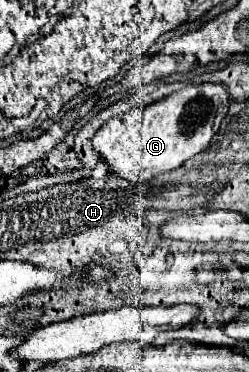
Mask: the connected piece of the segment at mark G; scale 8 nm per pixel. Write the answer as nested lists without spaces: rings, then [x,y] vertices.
[[[221,83],[189,85],[187,89],[181,89],[145,109],[131,109],[109,119],[93,135],[93,151],[97,151],[101,161],[109,165],[111,175],[143,185],[165,171],[185,165],[185,161],[189,161],[193,155],[205,151],[211,137],[219,131],[227,109],[229,99]]]

